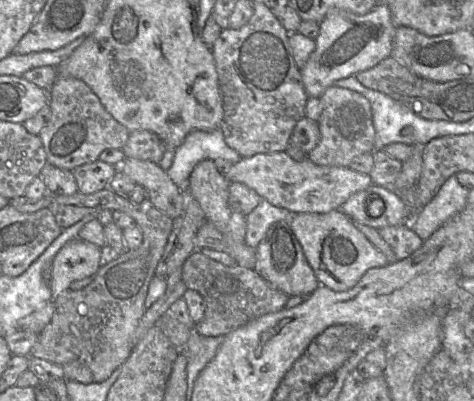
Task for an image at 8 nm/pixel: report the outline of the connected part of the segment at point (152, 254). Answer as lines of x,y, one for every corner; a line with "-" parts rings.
108,187
92,194
83,194
77,191
73,195
56,196
48,208
62,229
71,227
87,215
95,215
96,217
102,210
110,210
120,211
130,216
143,234
143,240
139,247
130,249
110,263
101,266
94,280
88,286
81,290
68,289
54,299
55,311
53,317
38,335
30,353
30,356
60,366
70,362
79,362
91,370
94,382
100,383
107,380
116,369
120,368
133,351
133,334
146,311
145,299
149,285
172,232
173,219
157,209
147,198
141,203
134,203

